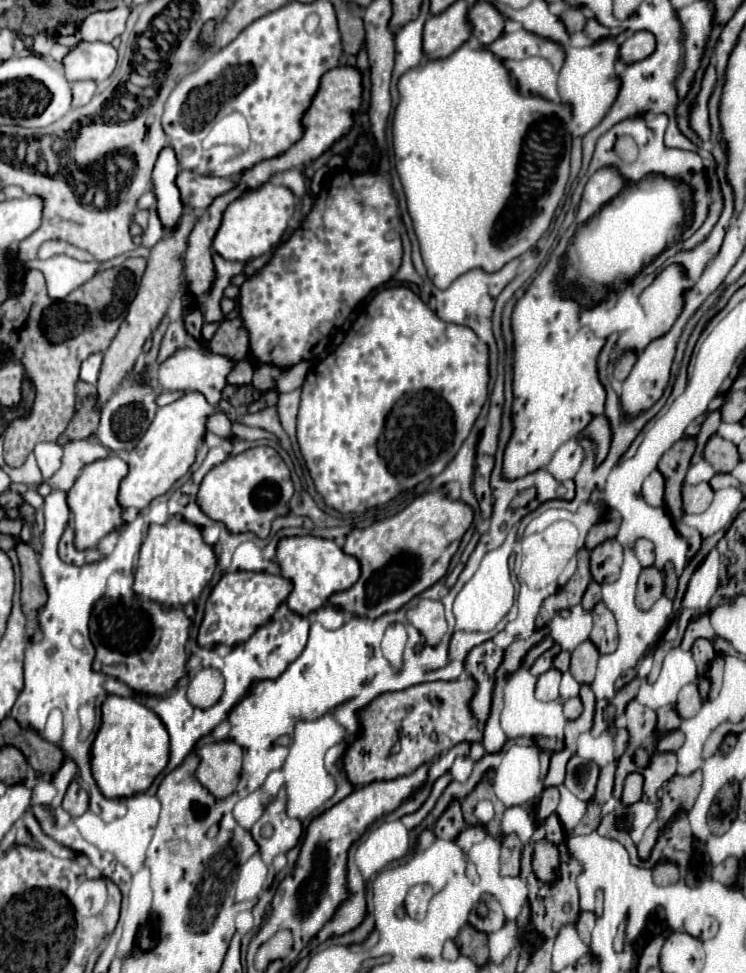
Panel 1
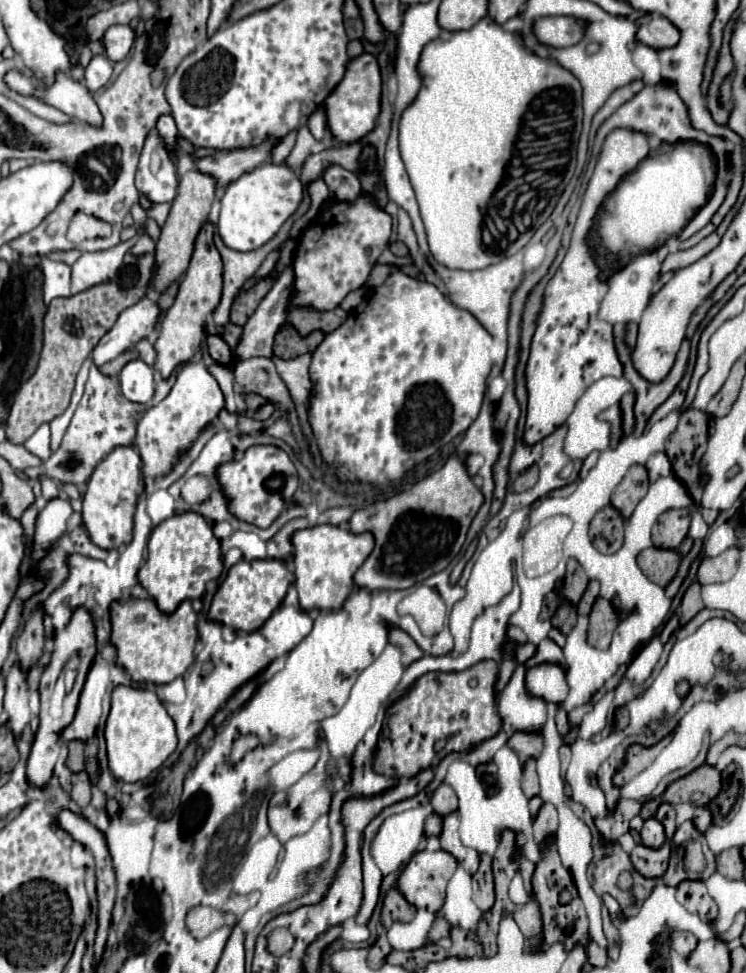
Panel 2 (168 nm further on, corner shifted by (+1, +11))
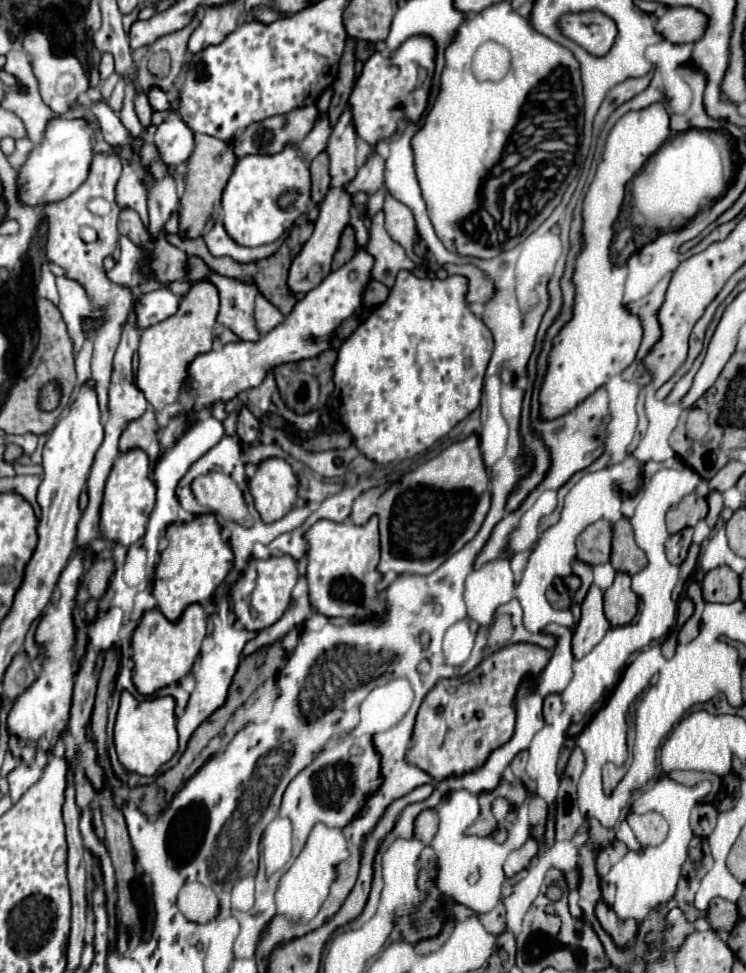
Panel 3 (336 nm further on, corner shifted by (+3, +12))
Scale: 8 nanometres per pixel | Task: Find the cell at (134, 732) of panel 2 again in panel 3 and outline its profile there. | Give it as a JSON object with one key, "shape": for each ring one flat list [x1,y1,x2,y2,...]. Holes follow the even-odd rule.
{"shape":[[123,690,113,730,113,742,117,758,127,772,153,776,165,762,173,758,173,754,177,752,177,730,175,730,173,710,175,710,175,700,171,696,137,702,127,690]]}

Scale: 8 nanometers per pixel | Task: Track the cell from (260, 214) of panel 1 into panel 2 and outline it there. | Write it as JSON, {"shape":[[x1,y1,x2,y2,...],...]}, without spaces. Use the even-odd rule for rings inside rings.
{"shape":[[263,163,225,187,217,233,223,243,235,251,259,249,277,235,281,225,297,211,301,199,303,183,285,163]]}

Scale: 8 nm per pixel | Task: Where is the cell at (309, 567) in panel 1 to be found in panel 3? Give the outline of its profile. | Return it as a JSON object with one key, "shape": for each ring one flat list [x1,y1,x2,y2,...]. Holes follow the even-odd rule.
{"shape":[[373,516,363,526,337,524,329,520,315,522,307,532,307,584,311,606,329,618,355,618,365,620,383,610,383,600,379,598,375,584,381,580,377,574,379,562,379,530,377,516]]}

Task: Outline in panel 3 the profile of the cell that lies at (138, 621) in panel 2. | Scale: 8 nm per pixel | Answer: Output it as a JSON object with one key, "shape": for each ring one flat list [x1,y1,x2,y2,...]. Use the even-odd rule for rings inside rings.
{"shape":[[191,604,183,610,177,622,167,620,157,608,147,610,133,632,133,682,141,694,153,694,157,688,179,682,193,668,195,656,201,650,201,642,207,634,207,616,199,604]]}

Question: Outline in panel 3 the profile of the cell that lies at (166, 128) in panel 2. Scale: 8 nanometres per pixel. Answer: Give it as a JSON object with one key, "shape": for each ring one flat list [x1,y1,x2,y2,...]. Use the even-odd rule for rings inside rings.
{"shape":[[153,88,153,90,149,92,149,104,151,104,151,108,157,110,157,112,167,112,169,106,171,106,169,100,167,100,167,94,161,92,161,90,157,90,157,88]]}

